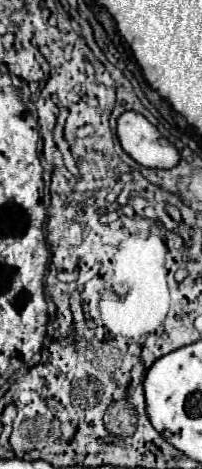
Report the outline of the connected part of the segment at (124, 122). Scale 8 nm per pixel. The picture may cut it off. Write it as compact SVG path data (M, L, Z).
M123 112L117 120L117 136L123 150L145 168L175 168L179 150L139 112Z

